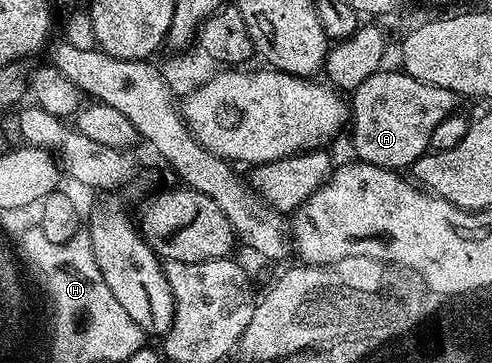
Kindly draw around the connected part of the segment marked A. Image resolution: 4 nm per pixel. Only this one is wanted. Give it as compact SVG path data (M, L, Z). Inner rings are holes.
M383 68L379 72L376 72L367 80L360 84L357 88L352 91L351 96L353 96L349 106L349 130L353 132L353 148L358 156L356 156L362 163L367 163L371 165L377 165L380 168L392 168L394 170L405 170L408 169L414 161L418 160L419 157L423 156L427 150L430 142L430 136L433 130L438 126L439 122L443 120L445 116L454 115L455 109L453 108L459 103L458 97L451 90L443 90L442 87L437 87L429 83L423 83L411 75L407 74L402 70L388 70L388 68Z

